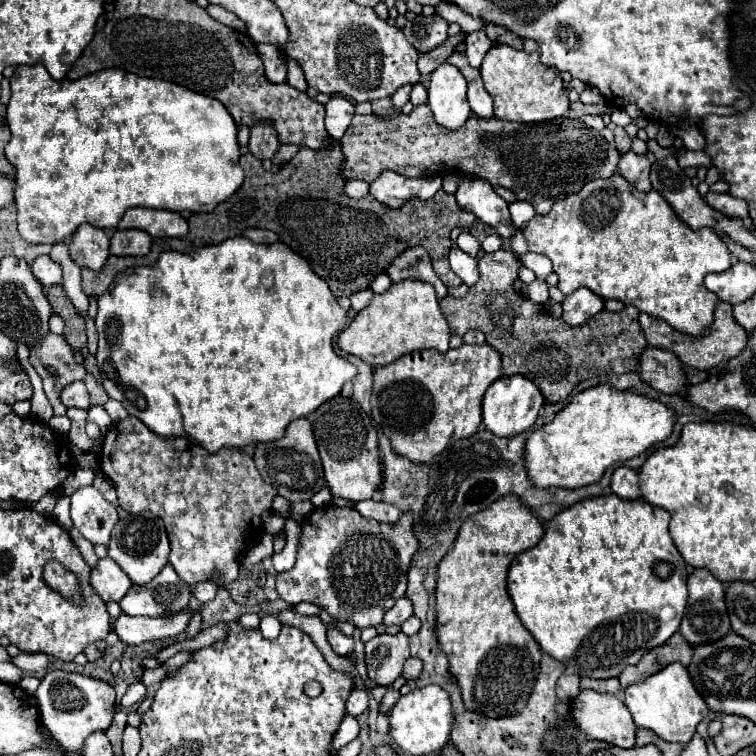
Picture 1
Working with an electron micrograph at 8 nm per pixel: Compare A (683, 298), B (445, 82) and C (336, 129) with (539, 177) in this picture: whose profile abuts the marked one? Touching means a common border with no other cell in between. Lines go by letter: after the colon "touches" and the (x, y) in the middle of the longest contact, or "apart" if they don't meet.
A: touches (573, 193)
B: touches (443, 125)
C: touches (347, 127)

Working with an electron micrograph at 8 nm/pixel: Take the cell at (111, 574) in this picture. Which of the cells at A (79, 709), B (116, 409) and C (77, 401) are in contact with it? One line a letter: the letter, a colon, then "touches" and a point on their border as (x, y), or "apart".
A: apart
B: apart
C: apart

